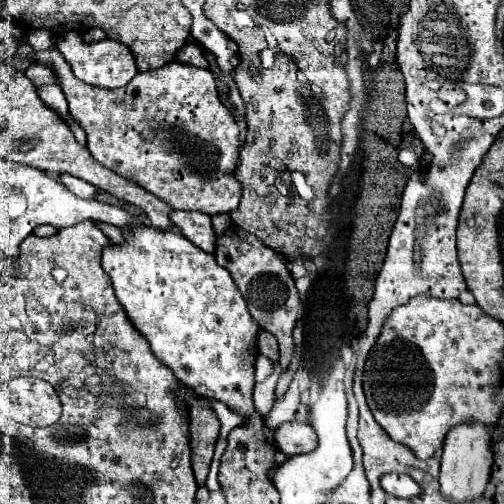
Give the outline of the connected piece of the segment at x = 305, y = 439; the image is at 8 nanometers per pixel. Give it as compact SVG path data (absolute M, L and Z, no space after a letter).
M284 422L274 430L274 442L286 456L310 452L316 440L316 432L306 422Z

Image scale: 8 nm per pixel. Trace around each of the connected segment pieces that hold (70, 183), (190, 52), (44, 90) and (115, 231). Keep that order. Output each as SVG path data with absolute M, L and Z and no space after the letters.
M64 174L64 176L58 176L58 180L60 180L70 192L74 192L78 198L86 198L86 200L94 200L94 198L96 198L96 192L98 192L96 186L84 182L84 180L80 180L80 178L74 178L74 176L70 176L70 174Z
M188 42L184 48L180 48L180 50L176 52L176 62L180 62L180 64L190 64L190 66L198 66L198 68L206 68L206 66L208 66L206 58L202 56L200 46L194 44L194 42Z
M42 84L36 86L36 92L40 96L40 100L44 100L44 104L48 104L48 108L52 108L54 112L58 112L58 116L66 116L68 114L68 103L64 98L64 92L58 84Z
M96 222L98 224L98 228L108 236L108 240L112 242L112 244L120 244L120 242L124 242L124 238L122 238L122 232L120 232L120 228L114 228L114 226L110 226L110 224L104 224L104 222Z

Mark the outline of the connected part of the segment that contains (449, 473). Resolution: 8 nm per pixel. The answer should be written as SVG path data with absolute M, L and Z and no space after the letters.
M462 422L454 426L444 440L442 448L442 472L440 472L440 486L446 498L452 502L464 500L470 502L476 496L484 494L484 488L490 478L490 468L492 468L494 456L490 448L490 428L480 424L480 422Z

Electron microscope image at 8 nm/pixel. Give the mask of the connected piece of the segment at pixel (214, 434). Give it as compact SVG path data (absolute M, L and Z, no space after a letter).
M194 398L190 404L190 432L192 432L192 468L198 486L204 486L208 468L214 456L214 444L218 438L220 422L216 420L214 412L208 410L208 400Z

